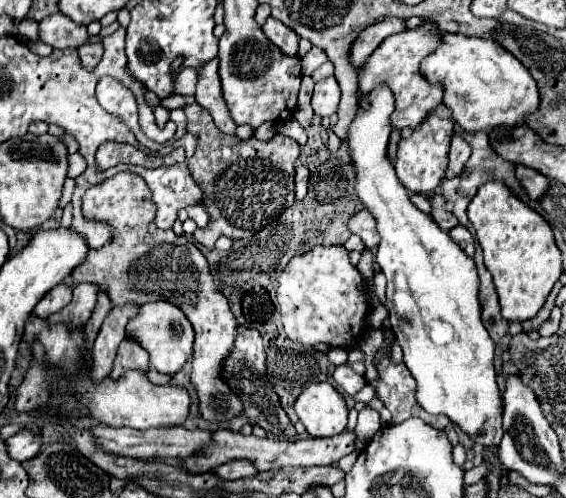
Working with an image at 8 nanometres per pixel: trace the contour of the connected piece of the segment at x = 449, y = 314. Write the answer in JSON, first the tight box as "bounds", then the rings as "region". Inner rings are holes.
{"bounds":[346,84,502,448],"region":[[[380,84],[366,94],[366,100],[370,108],[358,106],[358,112],[348,128],[346,144],[356,174],[356,196],[374,216],[378,234],[382,236],[376,252],[376,262],[380,264],[380,270],[388,280],[386,306],[390,310],[390,324],[402,346],[404,364],[416,378],[416,400],[426,412],[446,414],[466,434],[470,434],[474,442],[486,448],[498,446],[498,442],[502,440],[502,398],[496,386],[494,342],[480,320],[482,306],[478,300],[478,272],[474,260],[468,258],[460,250],[460,246],[436,226],[430,214],[424,214],[410,202],[406,188],[396,178],[394,162],[388,156],[390,134],[394,130],[390,122],[390,116],[394,112],[392,90],[386,84]]]}

